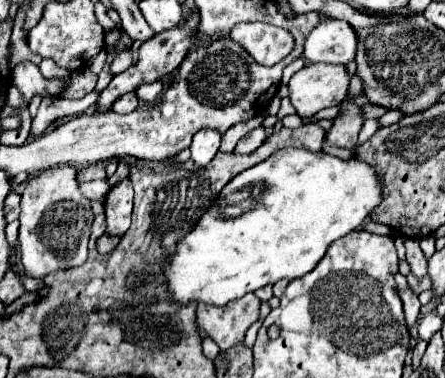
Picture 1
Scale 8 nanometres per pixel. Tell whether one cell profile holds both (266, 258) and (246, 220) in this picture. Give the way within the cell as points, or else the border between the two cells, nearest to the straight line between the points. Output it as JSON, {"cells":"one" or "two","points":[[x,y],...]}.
{"cells":"one","points":[[260,239]]}

